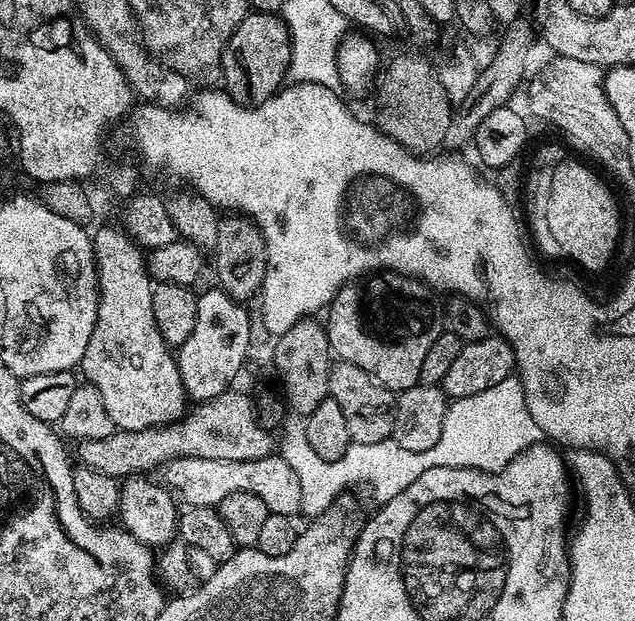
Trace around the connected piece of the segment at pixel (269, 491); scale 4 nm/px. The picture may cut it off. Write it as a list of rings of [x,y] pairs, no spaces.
[[[275,453],[268,457],[260,457],[256,461],[212,461],[211,459],[172,459],[165,464],[165,486],[187,508],[196,506],[208,506],[217,508],[224,497],[231,493],[243,491],[244,493],[256,493],[264,505],[268,505],[272,515],[297,516],[301,512],[300,505],[300,481],[296,481],[296,473],[288,461],[282,459],[281,454]]]

